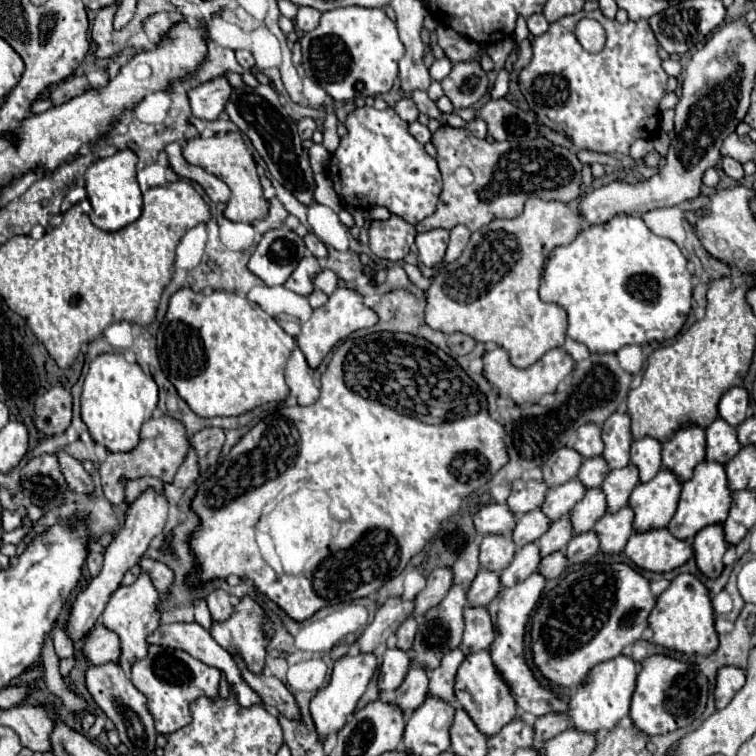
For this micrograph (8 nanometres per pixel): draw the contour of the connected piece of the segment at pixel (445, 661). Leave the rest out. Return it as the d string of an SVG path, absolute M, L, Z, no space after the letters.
M460 647L452 649L450 653L446 653L446 657L442 657L440 665L428 675L430 677L430 693L456 705L456 697L454 697L454 677L458 671L458 665L464 661L464 653Z

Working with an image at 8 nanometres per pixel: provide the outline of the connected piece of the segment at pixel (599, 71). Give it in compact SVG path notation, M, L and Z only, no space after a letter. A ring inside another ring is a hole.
M598 9L592 13L580 11L574 15L566 15L554 23L550 23L550 29L536 37L532 43L534 57L528 67L520 73L520 91L526 97L530 109L538 115L538 119L546 125L552 125L550 129L556 133L562 133L566 139L570 139L578 149L590 149L600 153L612 153L612 155L628 155L630 145L644 137L652 139L658 131L658 103L666 93L666 81L668 75L660 67L658 57L658 43L654 39L654 33L646 19L640 21L628 21L618 23L616 19L606 19ZM582 17L592 17L600 21L600 25L606 31L606 45L600 53L588 53L582 49L582 45L576 41L574 25Z

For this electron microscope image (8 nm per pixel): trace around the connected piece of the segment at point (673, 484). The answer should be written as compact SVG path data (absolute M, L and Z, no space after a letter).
M662 467L648 483L638 483L630 495L630 507L636 513L636 531L666 527L676 511L680 491L682 481L666 467Z

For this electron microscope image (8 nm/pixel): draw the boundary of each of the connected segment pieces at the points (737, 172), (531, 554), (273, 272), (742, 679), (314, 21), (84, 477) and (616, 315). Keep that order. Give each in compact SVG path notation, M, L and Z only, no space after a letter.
M722 157L722 169L728 177L732 179L742 179L744 177L744 171L742 171L742 165L738 161L734 161L732 157Z
M534 541L530 545L524 545L522 549L516 551L512 563L500 573L500 581L504 587L512 587L524 579L528 579L540 565L542 555L540 555L540 545Z
M288 227L270 229L256 245L248 269L270 287L282 285L302 257L306 257L306 245L300 235Z
M730 665L730 667L722 667L718 671L716 677L716 689L714 689L714 699L716 699L716 707L722 709L726 707L732 697L736 695L736 691L740 691L746 683L746 675L742 669Z
M298 7L298 15L296 15L296 27L300 31L312 31L318 27L318 21L320 21L320 11L318 9L312 9L312 7Z
M58 451L58 457L60 457L60 465L62 465L62 471L64 471L64 477L66 477L70 489L80 493L80 495L92 497L94 495L94 483L92 483L92 477L84 471L82 463L72 459L64 451Z
M618 215L602 225L590 225L582 229L570 245L556 247L546 261L540 283L540 299L564 307L570 321L568 335L584 343L590 353L616 353L624 345L676 337L688 319L692 294L692 275L686 269L686 257L678 245L666 237L654 235L646 223L634 215Z

